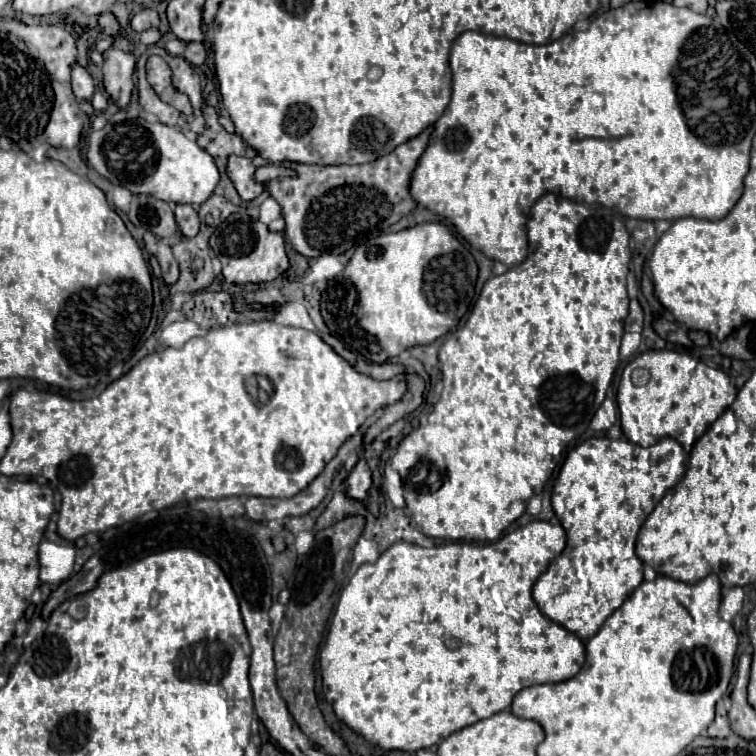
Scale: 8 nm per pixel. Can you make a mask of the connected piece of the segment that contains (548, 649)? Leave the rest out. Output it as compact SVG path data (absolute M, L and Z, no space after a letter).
M530 521L528 525L518 527L516 531L500 537L498 541L489 543L456 541L456 543L426 549L414 543L400 541L388 547L376 563L360 565L360 569L350 577L348 585L340 593L326 643L319 653L324 697L330 697L336 717L344 721L352 731L362 735L366 741L382 747L385 751L418 751L444 741L450 733L462 727L474 725L480 719L486 719L494 713L508 709L514 695L524 687L538 685L538 683L558 683L574 677L582 669L586 659L584 643L562 625L544 617L532 599L532 585L548 569L550 561L554 561L562 553L564 545L566 545L566 533L560 525L550 525L546 521Z

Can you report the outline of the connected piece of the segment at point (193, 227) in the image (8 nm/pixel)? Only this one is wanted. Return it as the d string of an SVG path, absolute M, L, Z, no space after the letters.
M178 205L176 207L176 223L178 223L184 237L196 237L196 233L200 231L198 213L190 205Z

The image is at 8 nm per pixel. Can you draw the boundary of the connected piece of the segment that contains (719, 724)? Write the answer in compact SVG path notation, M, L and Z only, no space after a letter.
M720 701L720 703L716 705L716 719L714 719L714 723L708 727L708 735L722 739L722 737L728 737L730 733L732 733L732 731L730 731L730 723L728 723L728 717L726 717L726 707L724 707L724 703Z

